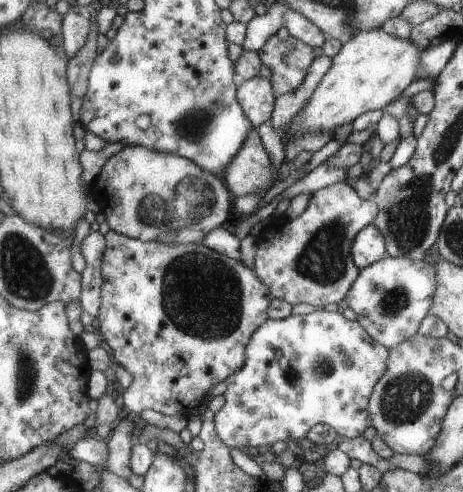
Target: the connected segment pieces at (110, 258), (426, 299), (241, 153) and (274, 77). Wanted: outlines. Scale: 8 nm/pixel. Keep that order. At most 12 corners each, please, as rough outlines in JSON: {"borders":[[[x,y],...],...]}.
{"borders":[[[109,230],[124,408],[196,416],[272,300],[251,266]],[[384,257],[343,300],[389,350],[418,333],[433,264]],[[251,128],[222,181],[233,197],[268,190],[270,160]],[[269,36],[256,54],[274,98],[295,90],[314,60],[292,37]]]}

